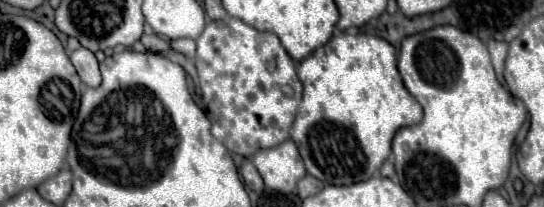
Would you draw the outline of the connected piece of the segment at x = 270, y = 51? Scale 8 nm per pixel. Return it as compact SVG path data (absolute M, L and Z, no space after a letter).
M228 17L222 21L210 21L202 35L196 39L196 59L194 59L200 91L204 99L206 115L212 123L212 135L224 143L232 153L242 157L252 157L258 149L280 145L290 137L290 127L302 97L302 85L296 77L294 61L282 47L274 33L258 31L240 19Z

